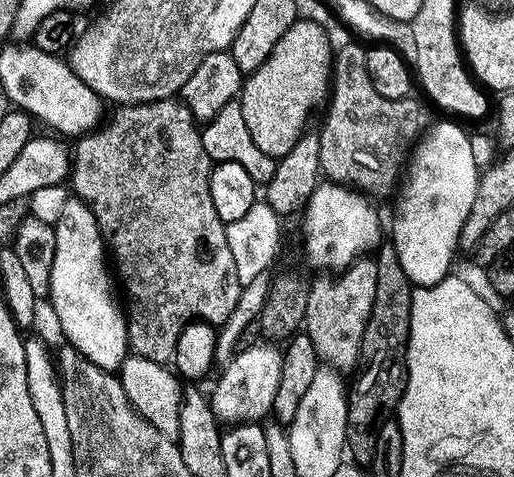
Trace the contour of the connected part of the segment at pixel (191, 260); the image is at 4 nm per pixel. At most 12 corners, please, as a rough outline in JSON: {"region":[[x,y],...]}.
{"region":[[182,101],[78,139],[130,351],[174,355],[244,285]]}

